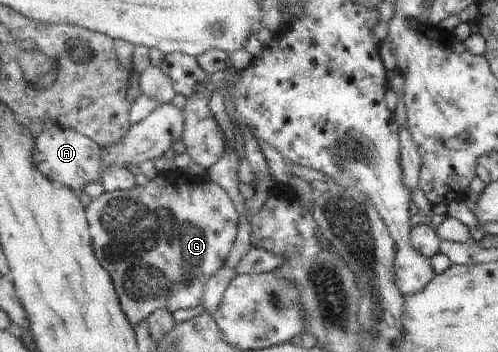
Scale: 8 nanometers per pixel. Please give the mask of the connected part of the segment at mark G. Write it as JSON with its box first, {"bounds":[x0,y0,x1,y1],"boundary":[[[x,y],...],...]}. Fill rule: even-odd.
{"bounds":[86,170,240,324],"boundary":[[[181,170],[175,172],[158,172],[145,185],[136,185],[131,190],[105,191],[99,197],[93,199],[86,207],[93,244],[96,249],[96,257],[104,265],[105,270],[112,276],[125,316],[128,317],[132,324],[142,323],[158,310],[168,310],[171,313],[175,313],[178,309],[193,309],[193,307],[202,305],[204,303],[204,290],[207,281],[213,275],[216,275],[221,270],[221,267],[226,265],[228,256],[233,251],[233,245],[239,236],[240,213],[237,212],[236,205],[233,204],[232,197],[228,195],[228,192],[208,178],[201,185],[195,186],[189,184],[189,178],[190,176],[181,173]]]}

